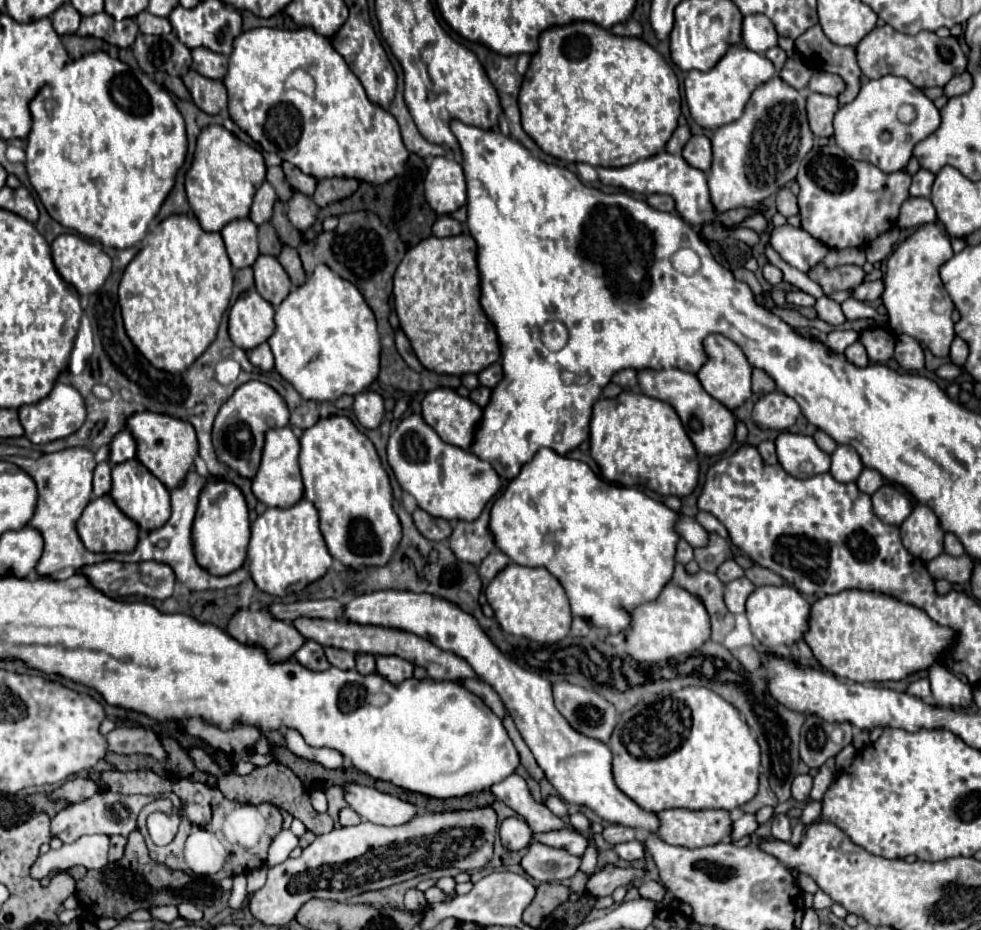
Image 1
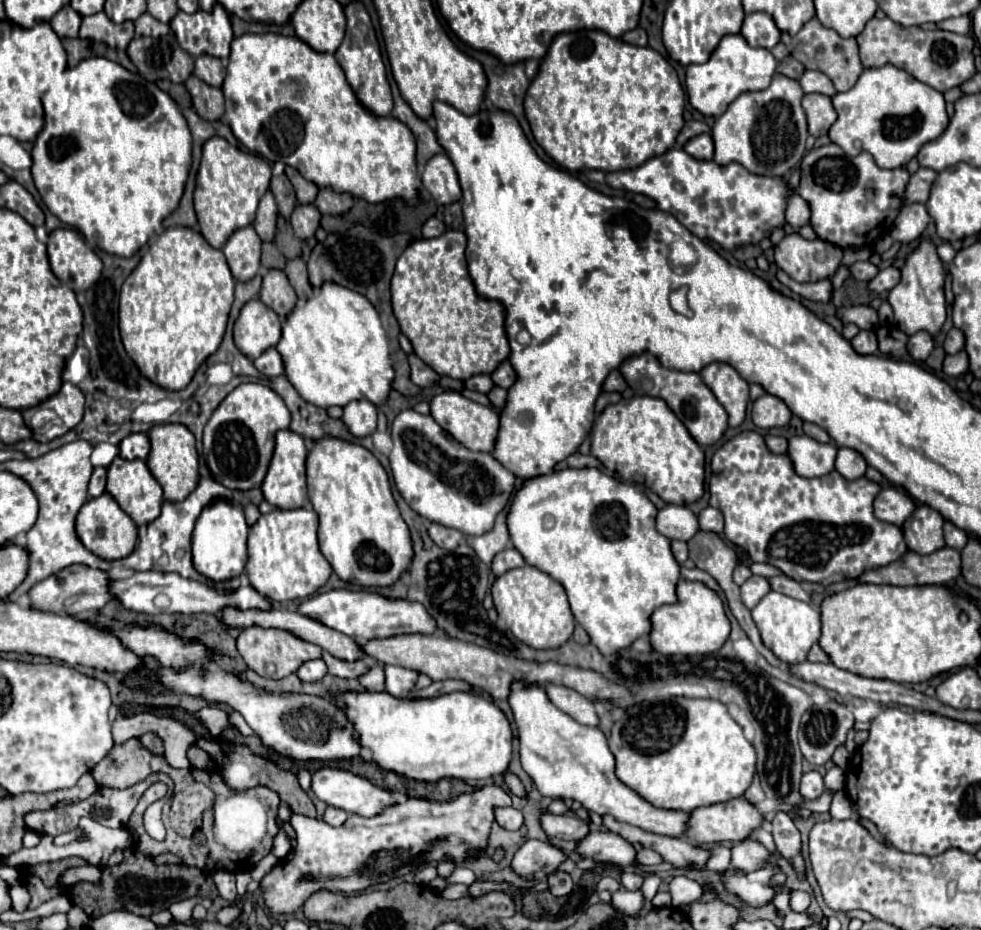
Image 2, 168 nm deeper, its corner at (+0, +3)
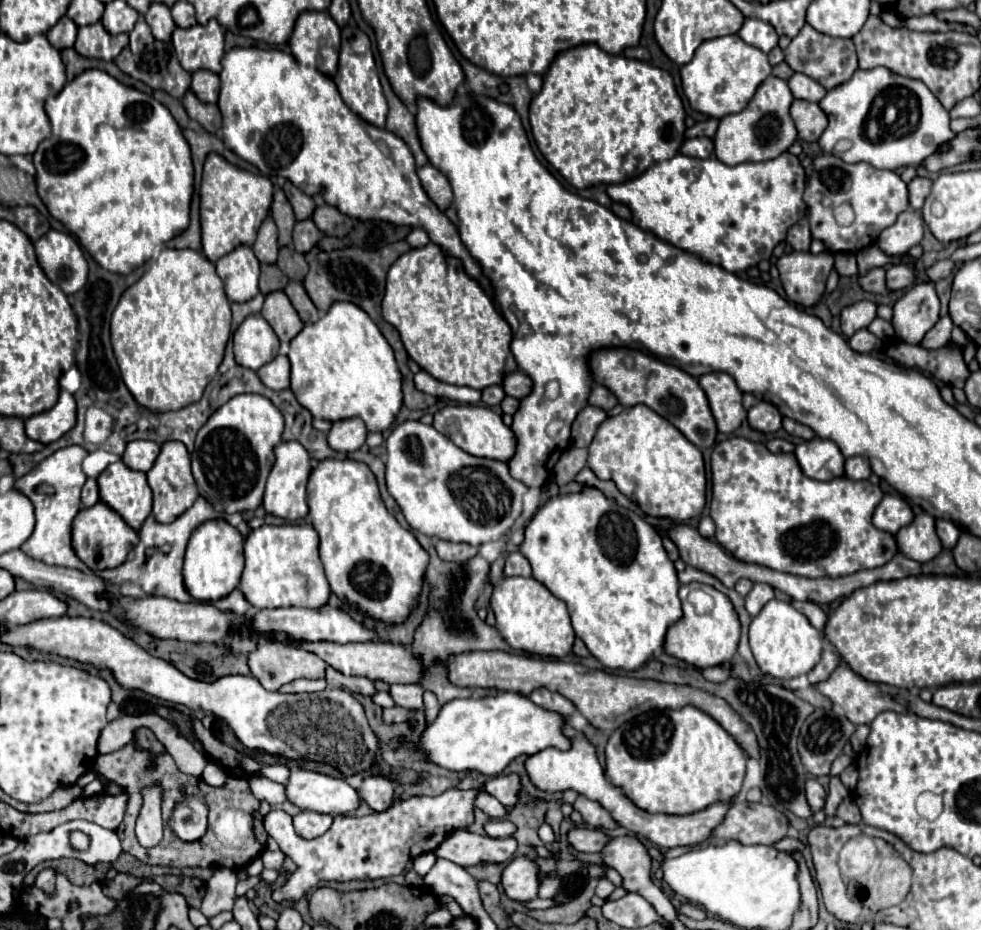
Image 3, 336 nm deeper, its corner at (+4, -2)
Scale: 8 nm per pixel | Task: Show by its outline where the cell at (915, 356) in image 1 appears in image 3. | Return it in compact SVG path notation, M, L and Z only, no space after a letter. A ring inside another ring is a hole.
M946 315L946 317L942 317L926 335L924 335L924 339L922 339L922 347L924 349L940 349L940 347L944 347L948 341L950 341L950 331L952 331L952 321L950 321L950 317Z

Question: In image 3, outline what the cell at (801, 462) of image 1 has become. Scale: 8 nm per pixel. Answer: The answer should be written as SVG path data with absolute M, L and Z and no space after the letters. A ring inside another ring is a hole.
M814 437L810 441L802 441L796 451L794 451L800 469L804 475L808 475L810 479L818 479L818 481L830 481L834 477L844 475L842 471L842 463L844 463L844 455L840 453L840 449L836 447L836 443Z

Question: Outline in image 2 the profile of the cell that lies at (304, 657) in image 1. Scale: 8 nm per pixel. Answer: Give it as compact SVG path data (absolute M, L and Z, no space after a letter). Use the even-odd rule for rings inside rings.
M310 660L310 662L302 664L296 674L302 682L318 682L326 676L326 664L324 664L324 660Z

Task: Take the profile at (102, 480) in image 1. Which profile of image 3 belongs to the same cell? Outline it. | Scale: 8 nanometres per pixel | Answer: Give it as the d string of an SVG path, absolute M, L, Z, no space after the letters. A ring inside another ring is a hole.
M88 479L82 487L82 507L92 507L98 501L100 501L98 483L96 483L96 479Z

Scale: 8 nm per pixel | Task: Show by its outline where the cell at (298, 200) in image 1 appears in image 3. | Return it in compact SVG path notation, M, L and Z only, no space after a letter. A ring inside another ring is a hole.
M304 219L304 221L298 221L294 225L294 249L298 253L306 253L310 251L318 241L320 241L322 233L318 231L318 227L314 227L314 221L312 219Z

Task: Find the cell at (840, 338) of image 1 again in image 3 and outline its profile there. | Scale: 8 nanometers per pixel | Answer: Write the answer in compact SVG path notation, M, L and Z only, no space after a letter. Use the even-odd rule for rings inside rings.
M858 301L842 311L840 315L842 333L846 337L852 337L856 331L868 327L874 317L876 317L876 305L872 301Z

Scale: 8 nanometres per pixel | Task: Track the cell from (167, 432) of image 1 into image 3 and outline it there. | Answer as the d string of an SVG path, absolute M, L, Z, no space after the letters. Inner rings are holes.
M180 441L162 443L160 453L158 453L152 469L146 475L148 475L148 483L154 491L152 515L160 523L174 521L178 515L182 515L182 511L186 511L186 507L190 507L194 503L194 499L198 499L198 487L196 487L196 481L194 481L192 469L190 469L190 455L188 455L186 445Z

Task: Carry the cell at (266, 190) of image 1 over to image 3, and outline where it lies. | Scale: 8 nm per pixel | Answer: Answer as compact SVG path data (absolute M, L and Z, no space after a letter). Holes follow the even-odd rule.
M268 215L258 229L258 237L254 241L254 253L262 263L276 263L278 257L278 229L274 219Z

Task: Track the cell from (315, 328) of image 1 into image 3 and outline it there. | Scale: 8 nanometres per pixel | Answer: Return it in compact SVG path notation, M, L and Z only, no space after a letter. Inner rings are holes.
M332 303L316 323L304 325L290 341L288 359L292 365L290 389L312 417L328 421L360 417L368 431L384 431L392 425L402 405L402 375L392 347L358 305Z

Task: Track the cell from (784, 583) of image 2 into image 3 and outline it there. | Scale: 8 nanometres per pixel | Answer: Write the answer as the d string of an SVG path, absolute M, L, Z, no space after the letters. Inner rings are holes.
M792 599L790 605L792 605L794 609L798 609L800 613L804 613L816 629L822 629L822 627L826 625L826 613L824 613L816 603L812 603L812 601L794 601L794 599Z

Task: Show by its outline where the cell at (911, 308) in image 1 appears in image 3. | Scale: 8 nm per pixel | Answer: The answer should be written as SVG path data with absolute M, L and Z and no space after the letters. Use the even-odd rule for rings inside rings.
M932 281L912 285L894 303L892 325L898 339L906 343L920 343L926 331L934 327L940 313L940 299Z

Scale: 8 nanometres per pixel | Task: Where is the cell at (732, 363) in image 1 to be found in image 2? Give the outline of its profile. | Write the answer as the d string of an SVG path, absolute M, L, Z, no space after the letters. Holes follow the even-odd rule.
M714 362L700 372L706 386L714 392L718 402L728 414L728 424L732 428L740 426L746 416L748 406L748 382L728 364Z

